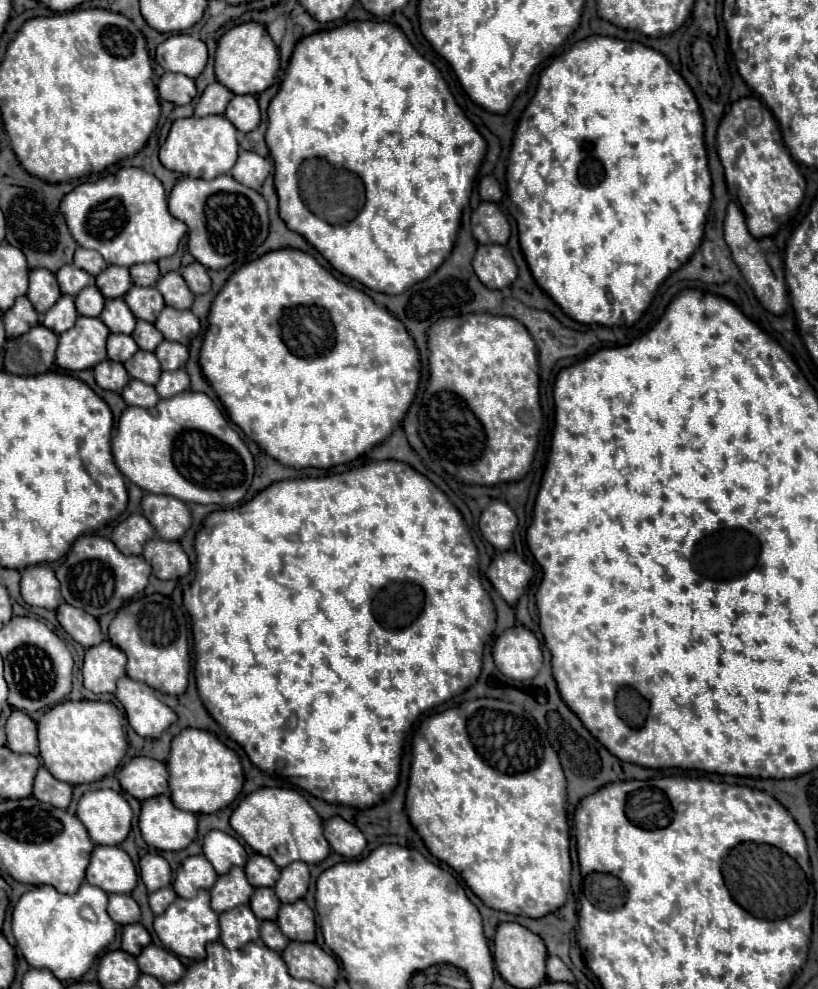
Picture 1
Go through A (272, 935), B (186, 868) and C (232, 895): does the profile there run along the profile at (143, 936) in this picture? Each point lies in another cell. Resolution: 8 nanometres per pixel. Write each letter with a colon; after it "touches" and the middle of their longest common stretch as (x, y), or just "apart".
A: apart
B: apart
C: apart

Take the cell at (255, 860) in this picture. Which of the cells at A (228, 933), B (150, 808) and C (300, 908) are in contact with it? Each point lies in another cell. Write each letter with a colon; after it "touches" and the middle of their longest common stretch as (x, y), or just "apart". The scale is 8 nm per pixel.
A: apart
B: apart
C: apart

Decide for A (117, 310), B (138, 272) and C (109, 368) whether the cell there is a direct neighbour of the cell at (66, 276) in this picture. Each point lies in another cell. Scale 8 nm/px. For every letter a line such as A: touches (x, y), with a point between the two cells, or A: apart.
A: apart
B: apart
C: apart

